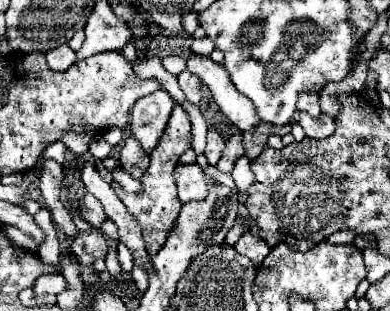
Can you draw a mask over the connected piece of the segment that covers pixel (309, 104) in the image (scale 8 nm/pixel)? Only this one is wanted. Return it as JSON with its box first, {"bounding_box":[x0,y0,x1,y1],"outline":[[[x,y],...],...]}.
{"bounding_box":[298,93,320,117],"outline":[[[300,93],[298,111],[306,111],[308,115],[312,115],[312,117],[318,117],[318,115],[320,115],[318,95],[314,95],[314,93]]]}

